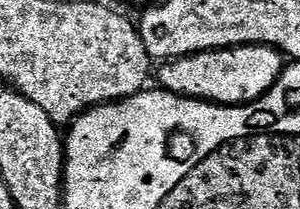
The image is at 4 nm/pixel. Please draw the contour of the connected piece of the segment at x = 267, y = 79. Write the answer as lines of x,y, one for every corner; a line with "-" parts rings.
240,45
237,49
214,49
211,53
191,53
188,57
180,57
169,63
163,64
162,69
157,70
156,77
159,77
161,88
165,89
168,93
178,93
182,97
194,97
198,101
212,101
215,105
248,105
252,101
258,101
262,96
271,89
272,86
278,82
278,77
281,75
284,68
283,54
278,50
270,48
268,45

